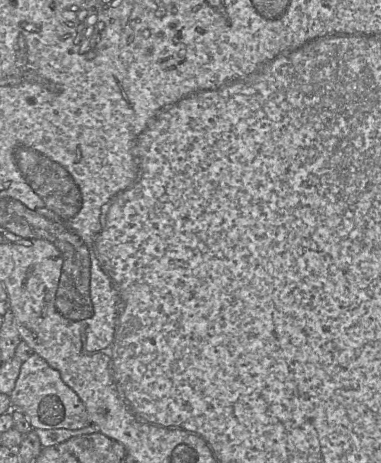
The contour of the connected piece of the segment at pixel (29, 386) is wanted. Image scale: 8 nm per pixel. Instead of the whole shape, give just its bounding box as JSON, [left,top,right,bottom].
[9,352,91,429]

